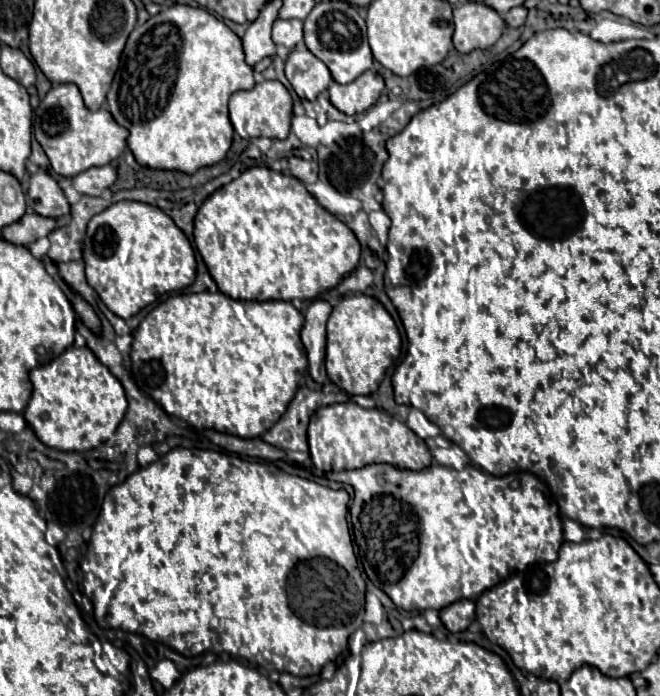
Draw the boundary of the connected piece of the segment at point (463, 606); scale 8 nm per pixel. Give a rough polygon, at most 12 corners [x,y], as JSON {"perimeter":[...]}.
{"perimeter":[[457,600],[439,612],[441,622],[453,634],[475,620],[475,602]]}

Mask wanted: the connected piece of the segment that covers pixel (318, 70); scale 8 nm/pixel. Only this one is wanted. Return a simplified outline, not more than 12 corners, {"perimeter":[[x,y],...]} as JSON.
{"perimeter":[[299,44],[285,76],[301,100],[327,90],[329,68]]}

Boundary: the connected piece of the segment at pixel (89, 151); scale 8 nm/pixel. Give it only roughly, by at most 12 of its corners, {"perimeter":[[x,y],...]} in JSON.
{"perimeter":[[59,84],[33,132],[53,172],[73,178],[117,160],[129,130]]}

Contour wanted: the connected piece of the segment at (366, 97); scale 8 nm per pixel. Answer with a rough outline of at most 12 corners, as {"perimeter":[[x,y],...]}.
{"perimeter":[[367,70],[349,84],[333,82],[329,98],[353,116],[371,108],[385,88]]}

